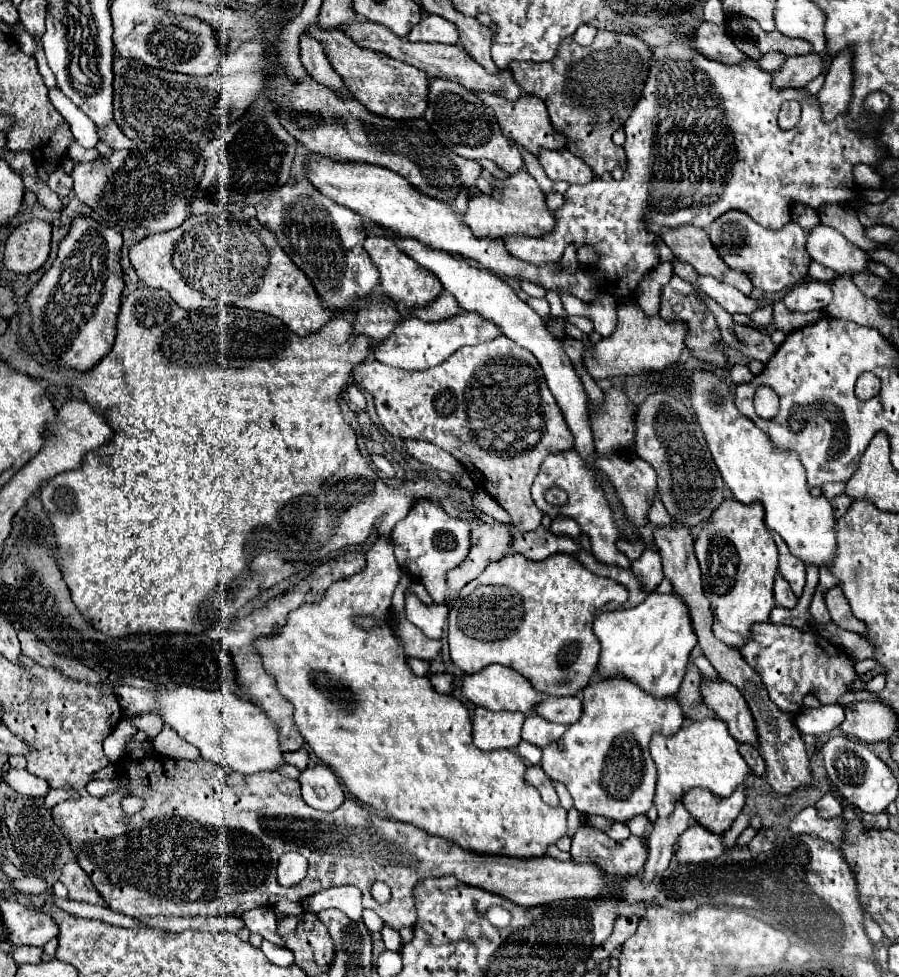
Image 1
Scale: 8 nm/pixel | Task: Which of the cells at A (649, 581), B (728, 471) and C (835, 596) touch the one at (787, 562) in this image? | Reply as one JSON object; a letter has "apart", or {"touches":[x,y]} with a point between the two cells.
{"A":"apart","B":{"touches":[788,546]},"C":"apart"}

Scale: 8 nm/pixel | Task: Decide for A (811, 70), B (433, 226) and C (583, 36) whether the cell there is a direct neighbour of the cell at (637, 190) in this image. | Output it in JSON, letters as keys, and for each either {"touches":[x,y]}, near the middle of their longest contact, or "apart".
{"A":{"touches":[783,88]},"B":{"touches":[524,260]},"C":"apart"}

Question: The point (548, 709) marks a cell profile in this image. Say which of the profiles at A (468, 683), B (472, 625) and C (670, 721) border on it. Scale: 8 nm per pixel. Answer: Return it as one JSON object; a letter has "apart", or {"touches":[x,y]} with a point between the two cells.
{"A":{"touches":[537,703]},"B":{"touches":[560,696]},"C":{"touches":[581,712]}}

